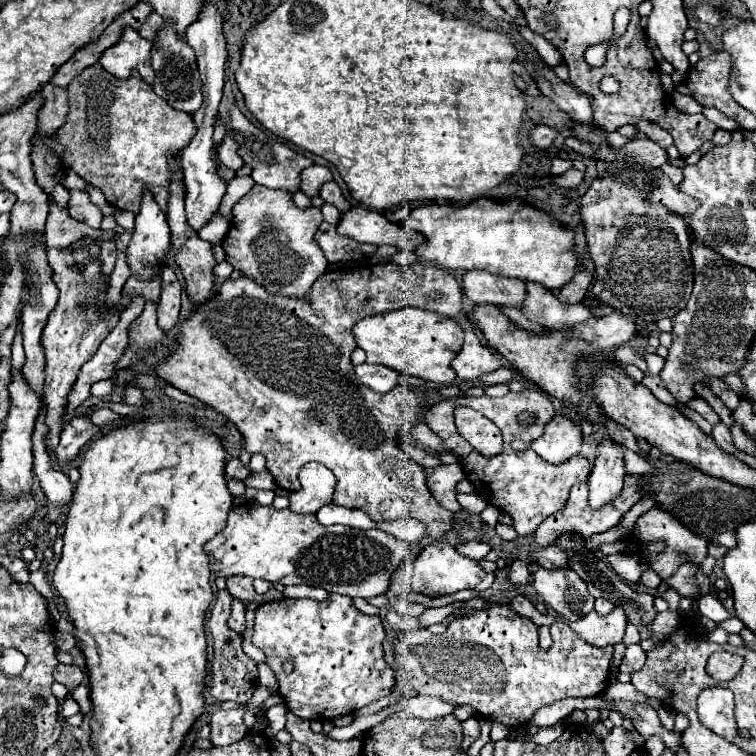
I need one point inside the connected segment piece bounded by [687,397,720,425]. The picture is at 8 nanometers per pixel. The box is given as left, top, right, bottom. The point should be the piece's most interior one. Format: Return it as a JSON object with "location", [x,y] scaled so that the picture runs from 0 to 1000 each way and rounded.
{"location":[922,534]}

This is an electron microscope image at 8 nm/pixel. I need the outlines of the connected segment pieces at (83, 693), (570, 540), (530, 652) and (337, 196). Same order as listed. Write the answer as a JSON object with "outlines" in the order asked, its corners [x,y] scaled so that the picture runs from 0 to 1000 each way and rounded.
{"outlines":[[[[106,903],[106,906],[95,914],[95,922],[103,927],[106,940],[108,940],[111,946],[119,940],[119,925],[116,925],[116,919],[119,919],[119,909],[116,909],[116,903]]],[[[757,702],[757,705],[741,705],[741,708],[735,710],[735,716],[733,716],[733,721],[741,724],[741,726],[751,734],[751,747],[754,747],[754,753],[759,753],[759,755],[775,769],[780,787],[786,787],[786,790],[799,790],[799,792],[810,795],[812,800],[820,800],[820,803],[828,808],[831,821],[836,821],[836,824],[844,829],[849,845],[857,845],[860,835],[852,835],[852,827],[857,827],[857,824],[868,816],[868,808],[865,808],[865,790],[862,790],[860,784],[841,784],[831,771],[820,769],[820,761],[817,761],[807,747],[799,747],[799,745],[796,745],[794,731],[791,731],[788,726],[775,726],[775,724],[772,724],[775,718],[778,718],[778,713],[770,710],[767,705],[762,705],[762,702]]],[[[648,800],[646,806],[638,806],[638,808],[627,808],[622,813],[614,813],[614,816],[606,816],[606,819],[598,819],[593,832],[585,837],[585,840],[574,840],[569,837],[566,832],[556,832],[556,835],[540,835],[540,837],[529,837],[526,845],[521,845],[521,864],[524,864],[524,877],[529,882],[529,896],[534,901],[540,901],[545,906],[545,911],[556,919],[571,919],[571,922],[579,922],[595,933],[622,933],[627,940],[638,943],[638,946],[646,946],[643,951],[651,951],[651,954],[661,954],[667,956],[669,962],[685,962],[685,959],[693,959],[698,956],[706,943],[714,938],[714,935],[722,935],[722,933],[730,933],[741,925],[749,925],[749,922],[786,922],[786,919],[794,919],[802,906],[804,906],[804,888],[807,888],[807,872],[810,872],[810,856],[804,858],[788,858],[786,853],[778,853],[772,848],[767,848],[757,832],[751,832],[751,827],[746,821],[735,821],[733,824],[733,851],[725,861],[714,858],[712,853],[712,828],[706,827],[701,819],[696,816],[688,816],[685,811],[680,811],[677,806],[672,806],[669,800]]],[[[431,239],[431,242],[423,247],[423,261],[426,261],[431,269],[444,271],[450,279],[460,279],[460,276],[463,276],[463,269],[455,263],[452,250],[447,247],[444,239]]]]}

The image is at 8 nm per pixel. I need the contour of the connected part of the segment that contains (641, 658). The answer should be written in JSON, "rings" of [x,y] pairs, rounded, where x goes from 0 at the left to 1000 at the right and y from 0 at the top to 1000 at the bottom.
{"rings":[[[831,853],[817,885],[823,890],[839,890],[839,888],[849,885],[852,877],[854,877],[854,864],[849,861],[849,856],[847,853]]]}

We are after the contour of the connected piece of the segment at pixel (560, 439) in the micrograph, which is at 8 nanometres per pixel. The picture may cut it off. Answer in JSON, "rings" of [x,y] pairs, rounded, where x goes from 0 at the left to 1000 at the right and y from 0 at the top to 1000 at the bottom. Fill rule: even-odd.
{"rings":[[[735,549],[730,560],[722,562],[720,575],[704,586],[704,594],[725,612],[741,615],[767,599],[770,573],[767,565],[743,549]]]}

